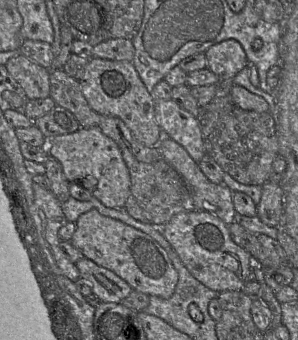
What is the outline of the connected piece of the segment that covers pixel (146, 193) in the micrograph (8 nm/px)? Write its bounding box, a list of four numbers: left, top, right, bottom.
[99,115,196,226]

